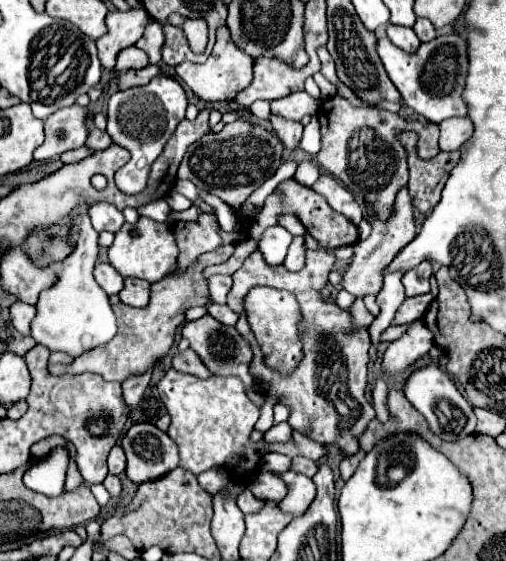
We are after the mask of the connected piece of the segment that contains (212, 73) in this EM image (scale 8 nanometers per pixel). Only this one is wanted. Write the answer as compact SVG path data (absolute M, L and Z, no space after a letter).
M221 27L217 31L217 43L213 47L213 53L209 55L209 59L201 65L197 63L179 63L175 67L177 75L191 87L191 91L203 99L203 101L231 101L239 91L243 91L251 81L253 81L253 59L247 57L245 51L239 51L239 47L235 47L227 27Z

